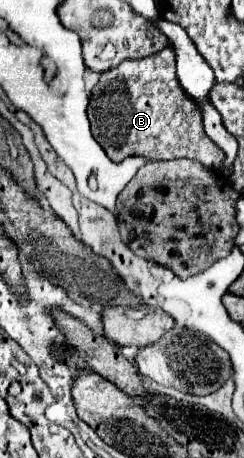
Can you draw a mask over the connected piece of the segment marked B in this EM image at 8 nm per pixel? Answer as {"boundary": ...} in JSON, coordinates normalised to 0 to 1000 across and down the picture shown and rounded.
{"boundary":[[[680,103],[672,111],[566,133],[500,133],[484,146],[410,159],[402,181],[377,194],[377,216],[361,225],[361,260],[377,277],[385,303],[434,330],[459,352],[500,352],[541,338],[574,338],[590,347],[795,347],[861,369],[902,369],[918,347],[918,330],[852,303],[828,277],[828,251],[811,234],[754,207],[721,172],[721,129],[713,107]]]}

